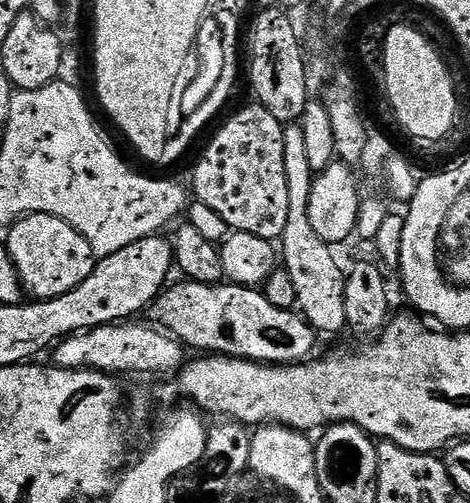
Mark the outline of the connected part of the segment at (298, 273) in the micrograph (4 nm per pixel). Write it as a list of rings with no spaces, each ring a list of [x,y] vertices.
[[[291,124],[284,129],[285,136],[285,174],[289,184],[289,208],[285,220],[285,232],[281,239],[281,262],[289,271],[295,289],[295,300],[304,318],[316,331],[335,334],[347,326],[345,316],[345,288],[347,279],[345,270],[339,267],[335,254],[328,243],[317,236],[309,220],[309,200],[313,172],[309,168],[309,159],[305,156],[305,132],[302,125]]]

